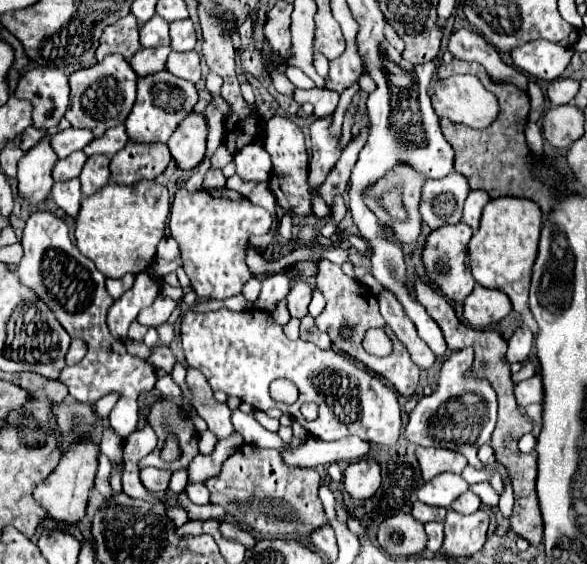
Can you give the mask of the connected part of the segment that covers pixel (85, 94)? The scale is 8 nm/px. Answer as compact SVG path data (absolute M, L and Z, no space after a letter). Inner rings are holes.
M110 54L102 62L76 70L70 76L70 106L66 110L66 120L74 128L88 128L100 138L108 128L124 124L136 100L136 72L120 54Z

